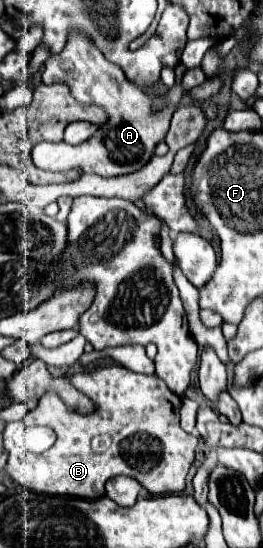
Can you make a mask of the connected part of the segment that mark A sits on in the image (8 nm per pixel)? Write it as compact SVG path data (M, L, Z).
M69 33L69 39L61 53L51 55L45 61L43 83L67 83L71 93L81 103L97 103L105 107L109 113L109 121L99 127L99 131L87 139L83 145L69 143L39 143L33 147L33 163L45 171L69 171L81 169L83 173L97 173L101 177L119 177L135 173L145 167L155 153L157 143L161 143L167 135L171 109L165 115L157 111L157 115L145 115L145 91L129 83L123 69L103 57L103 53L95 47L85 33Z

